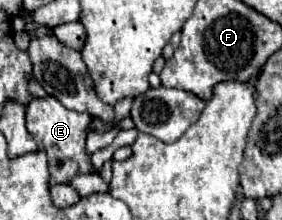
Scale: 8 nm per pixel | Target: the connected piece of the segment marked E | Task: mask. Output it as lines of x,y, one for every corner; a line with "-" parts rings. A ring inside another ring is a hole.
46,97
36,99
32,105
26,107
26,129
34,137
40,151
48,155
48,171
50,171
50,185
62,183
68,185
72,177
78,173
90,173
90,157
86,153
86,135
92,117
88,113
72,113
66,109
58,99

